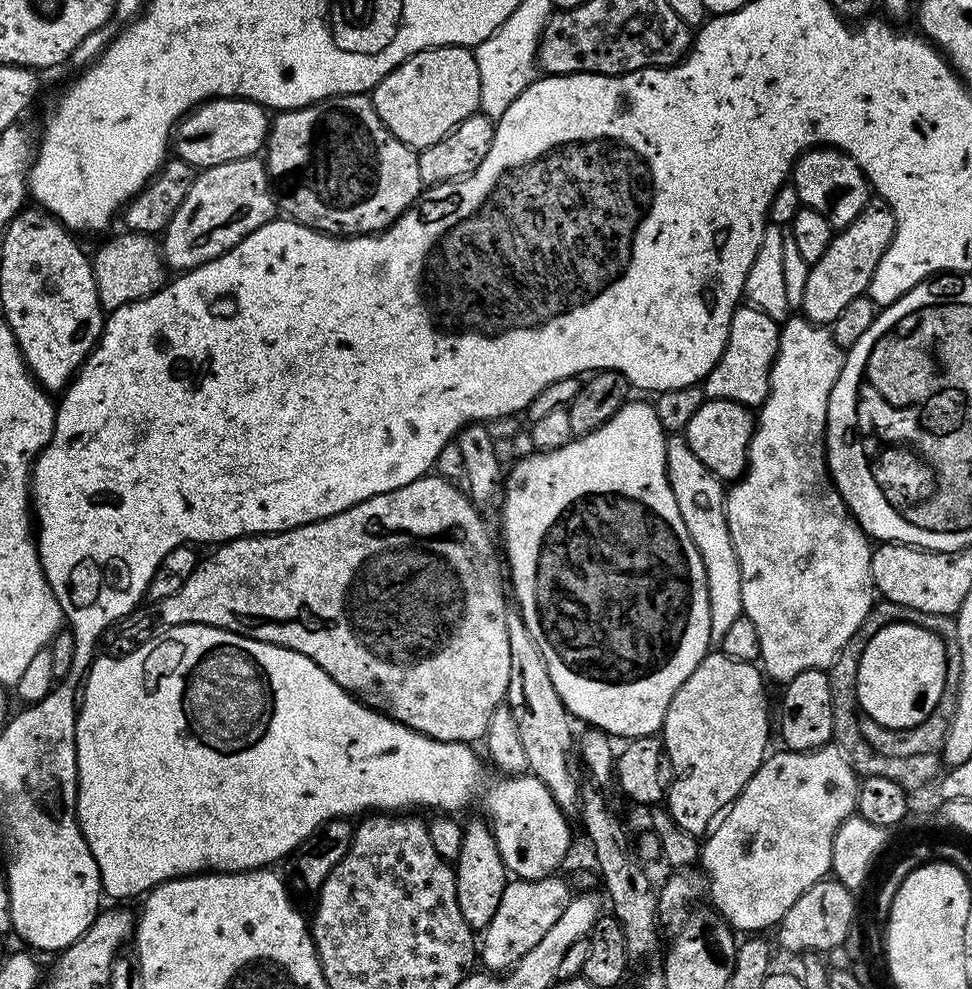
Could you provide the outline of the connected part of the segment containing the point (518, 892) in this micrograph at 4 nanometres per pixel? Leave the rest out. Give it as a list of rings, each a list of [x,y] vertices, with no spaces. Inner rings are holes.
[[[543,876],[538,880],[516,878],[509,881],[494,918],[484,930],[486,938],[480,942],[480,960],[485,969],[492,970],[492,960],[496,960],[496,956],[504,960],[504,970],[511,969],[562,916],[571,900],[572,890],[562,879],[552,877]]]

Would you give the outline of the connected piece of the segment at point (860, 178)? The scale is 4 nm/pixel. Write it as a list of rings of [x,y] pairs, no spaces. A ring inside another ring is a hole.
[[[817,146],[800,153],[790,180],[796,185],[801,205],[822,212],[833,230],[850,226],[870,203],[870,185],[863,170],[856,165],[854,158],[831,146]]]

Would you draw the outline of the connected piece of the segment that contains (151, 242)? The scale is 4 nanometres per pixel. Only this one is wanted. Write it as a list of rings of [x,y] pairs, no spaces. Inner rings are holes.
[[[124,230],[121,233],[121,236],[106,241],[97,250],[96,256],[94,252],[91,257],[100,307],[105,310],[120,308],[123,304],[132,304],[135,300],[145,300],[166,283],[166,265],[161,245],[153,237],[143,236],[141,232]]]

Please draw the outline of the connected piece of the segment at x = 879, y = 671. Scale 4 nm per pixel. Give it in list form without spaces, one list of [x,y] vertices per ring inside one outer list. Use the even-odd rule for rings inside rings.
[[[885,624],[870,640],[857,666],[854,693],[859,711],[864,711],[876,723],[873,725],[881,729],[905,730],[918,726],[930,715],[927,704],[936,704],[940,700],[940,692],[936,688],[944,684],[944,663],[947,660],[943,642],[930,629],[920,624]]]

